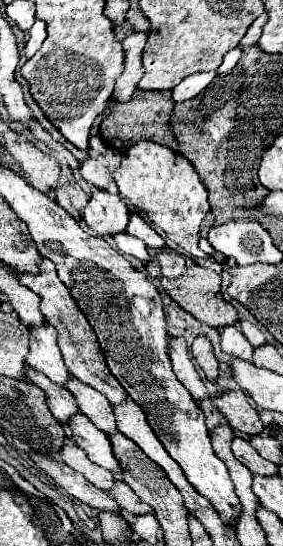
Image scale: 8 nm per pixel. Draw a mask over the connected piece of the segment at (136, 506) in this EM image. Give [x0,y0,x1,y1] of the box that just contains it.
[110,478,154,514]

